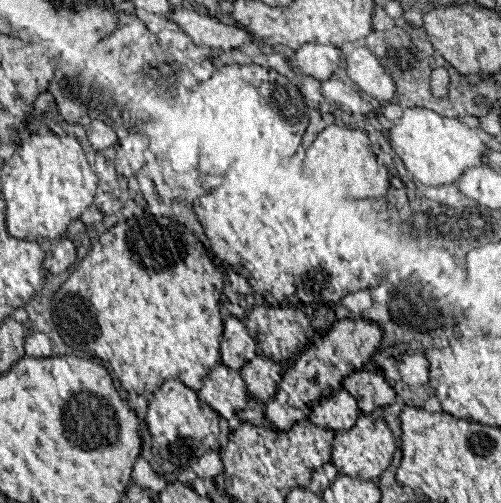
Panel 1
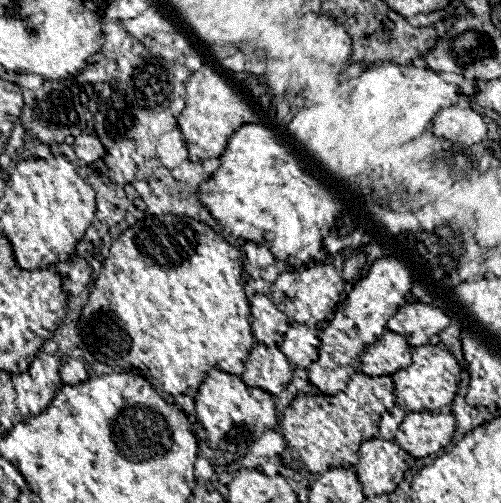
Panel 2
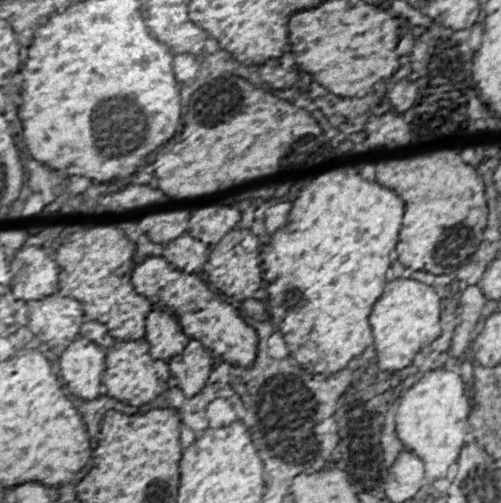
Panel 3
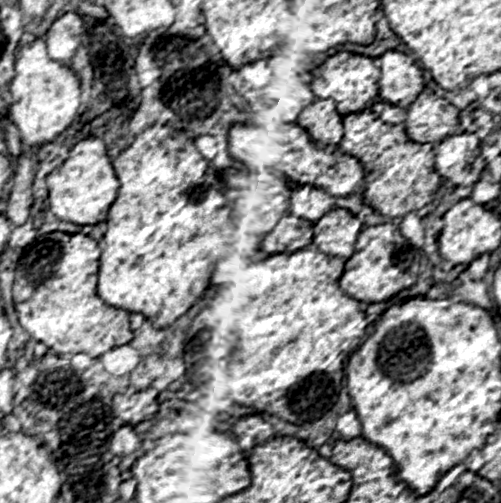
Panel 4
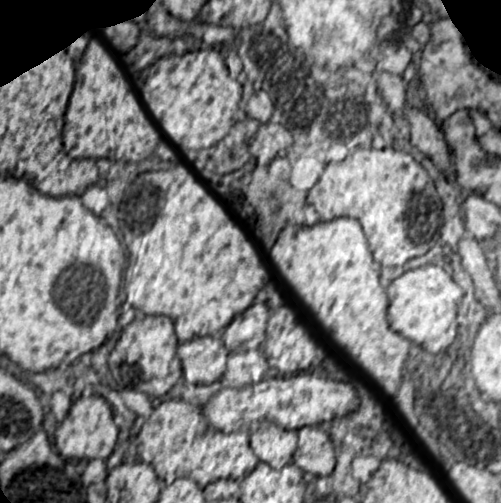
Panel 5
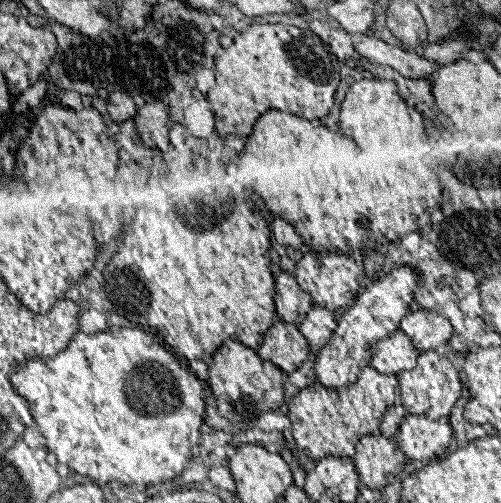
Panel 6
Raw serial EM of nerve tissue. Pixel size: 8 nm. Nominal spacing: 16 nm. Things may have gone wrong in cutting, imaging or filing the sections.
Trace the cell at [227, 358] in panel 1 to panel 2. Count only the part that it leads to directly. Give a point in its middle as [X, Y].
[270, 325]

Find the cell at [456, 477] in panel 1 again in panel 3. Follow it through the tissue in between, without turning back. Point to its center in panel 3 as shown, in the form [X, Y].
[131, 492]

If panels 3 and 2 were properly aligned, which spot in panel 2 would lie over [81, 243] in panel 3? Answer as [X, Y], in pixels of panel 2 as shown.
[303, 449]

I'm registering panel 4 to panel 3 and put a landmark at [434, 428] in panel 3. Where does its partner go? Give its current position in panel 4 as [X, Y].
[41, 90]

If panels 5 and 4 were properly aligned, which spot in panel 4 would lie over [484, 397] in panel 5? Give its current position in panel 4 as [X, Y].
[78, 76]

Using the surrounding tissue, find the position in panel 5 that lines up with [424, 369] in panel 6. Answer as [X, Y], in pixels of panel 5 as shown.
[281, 478]

